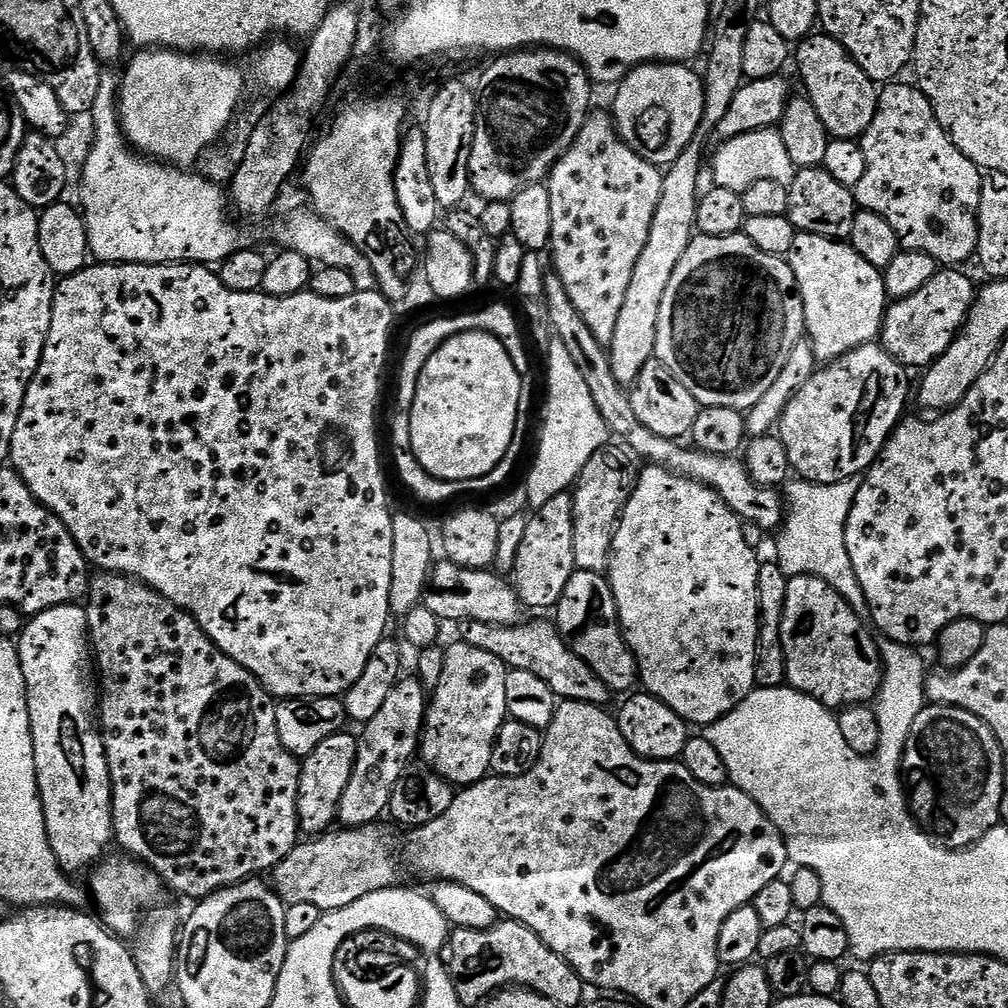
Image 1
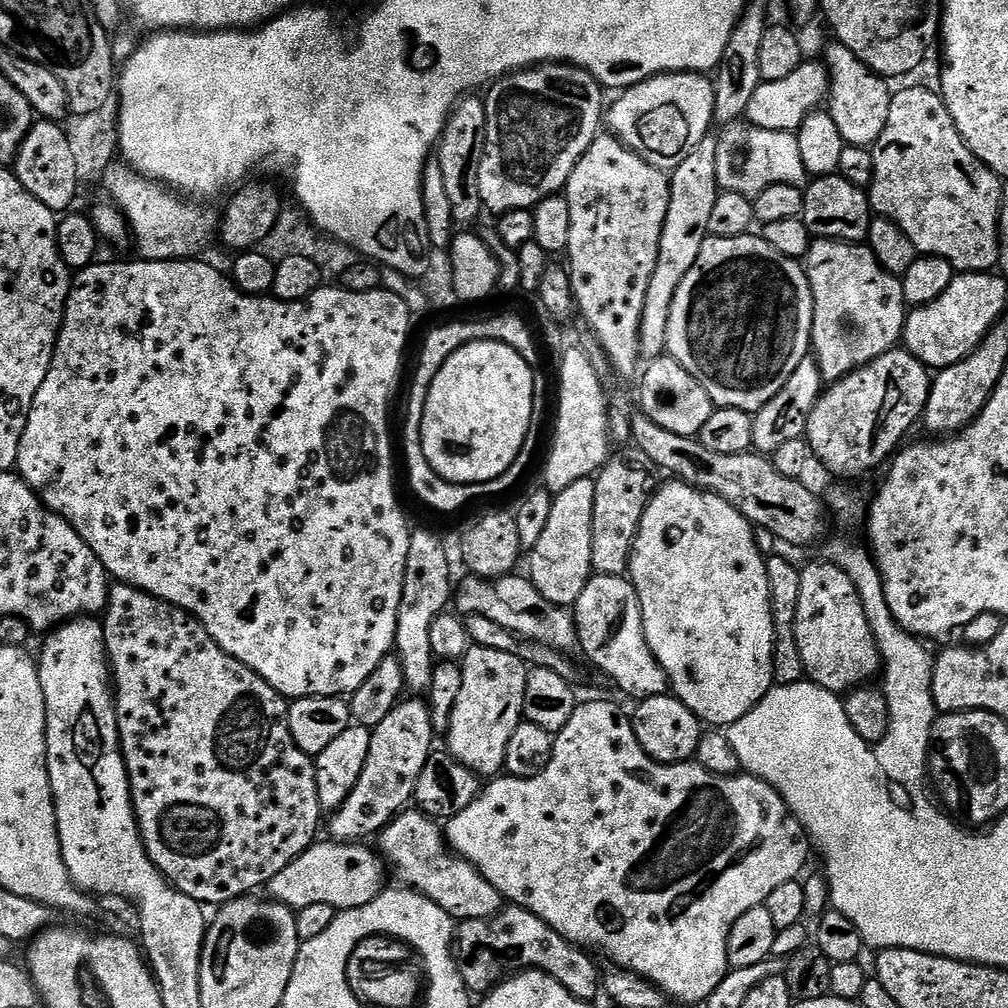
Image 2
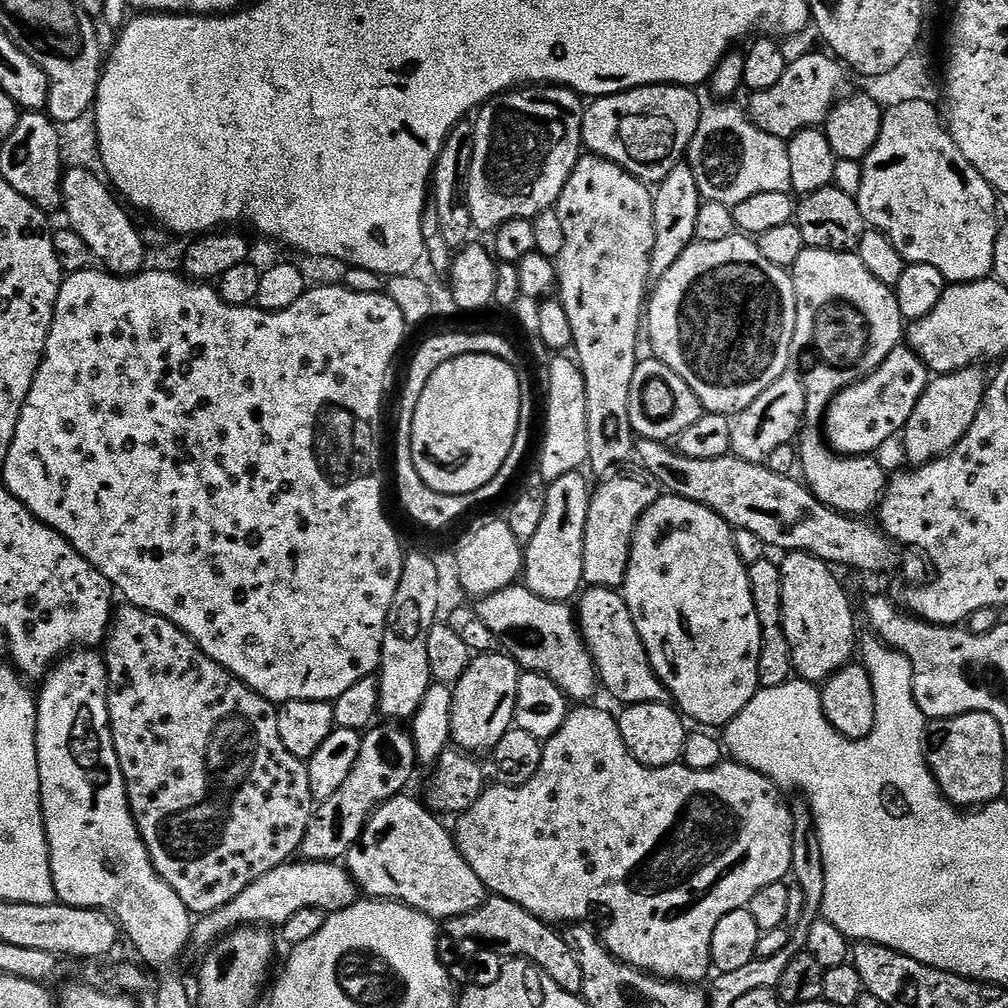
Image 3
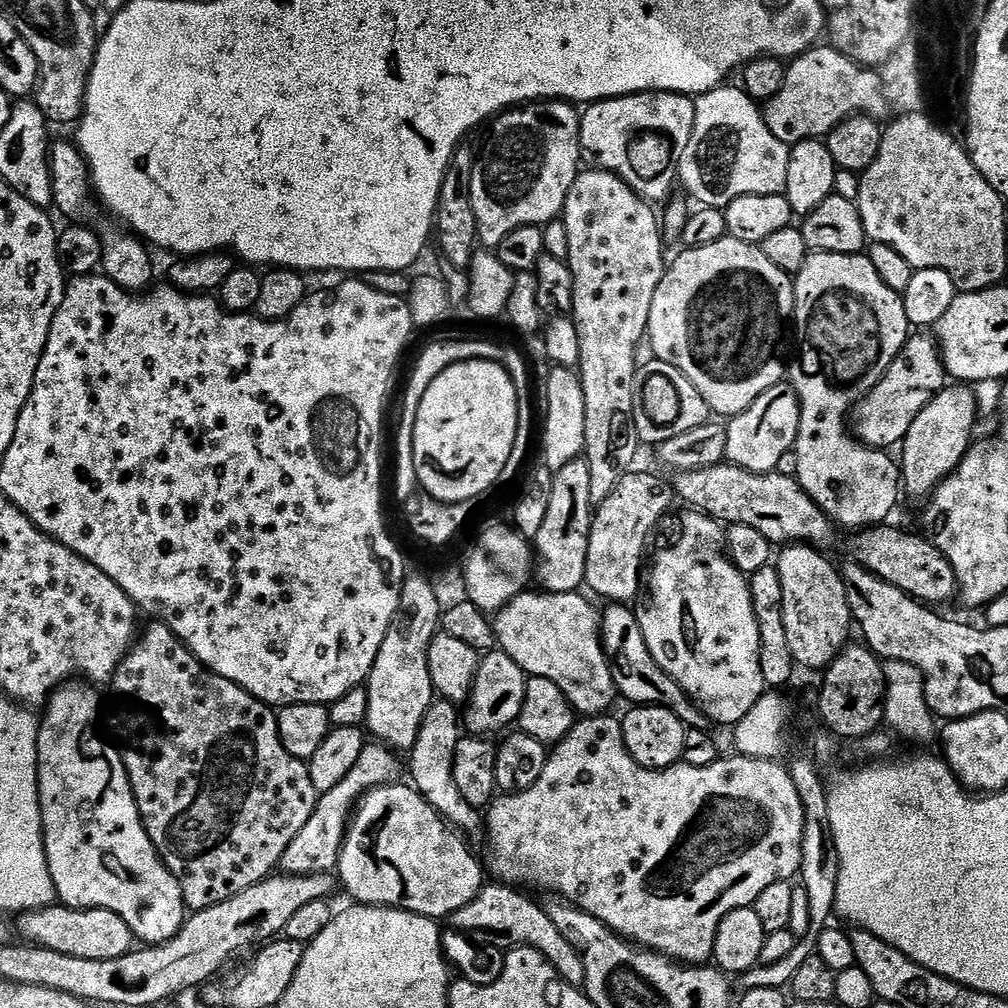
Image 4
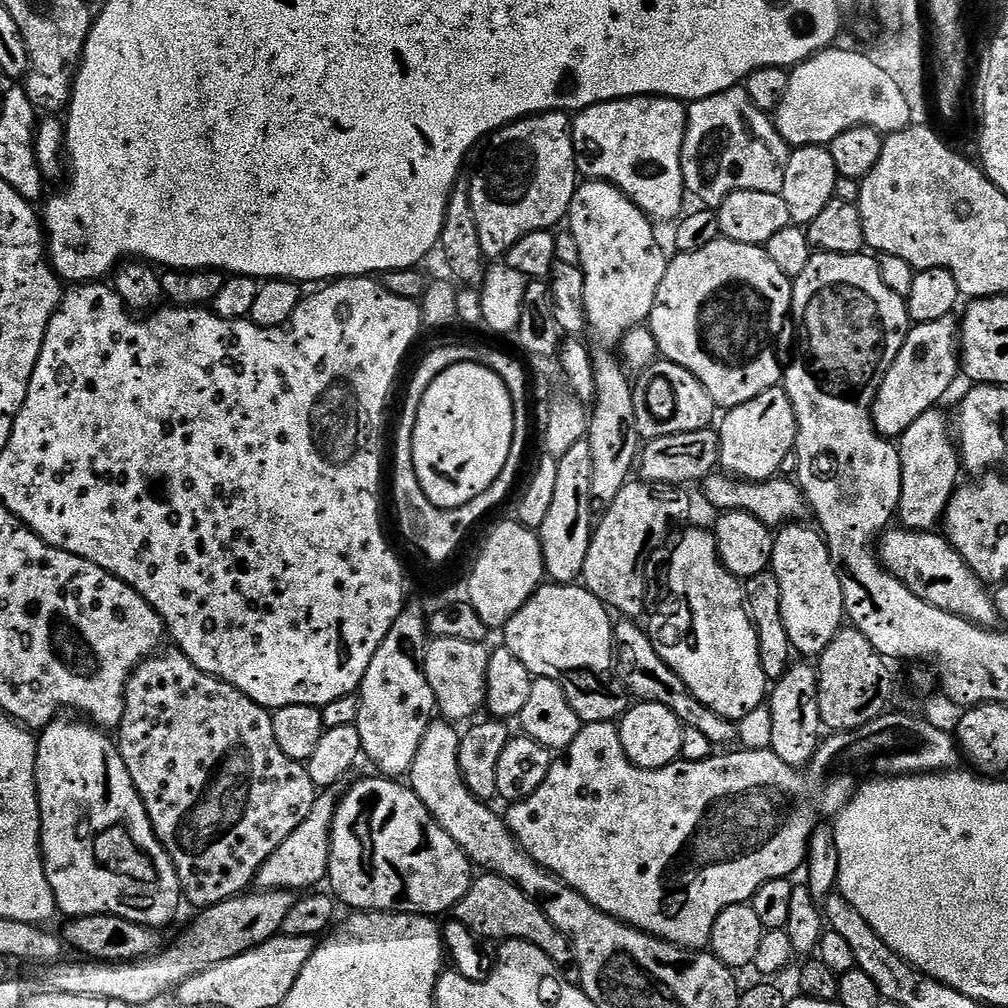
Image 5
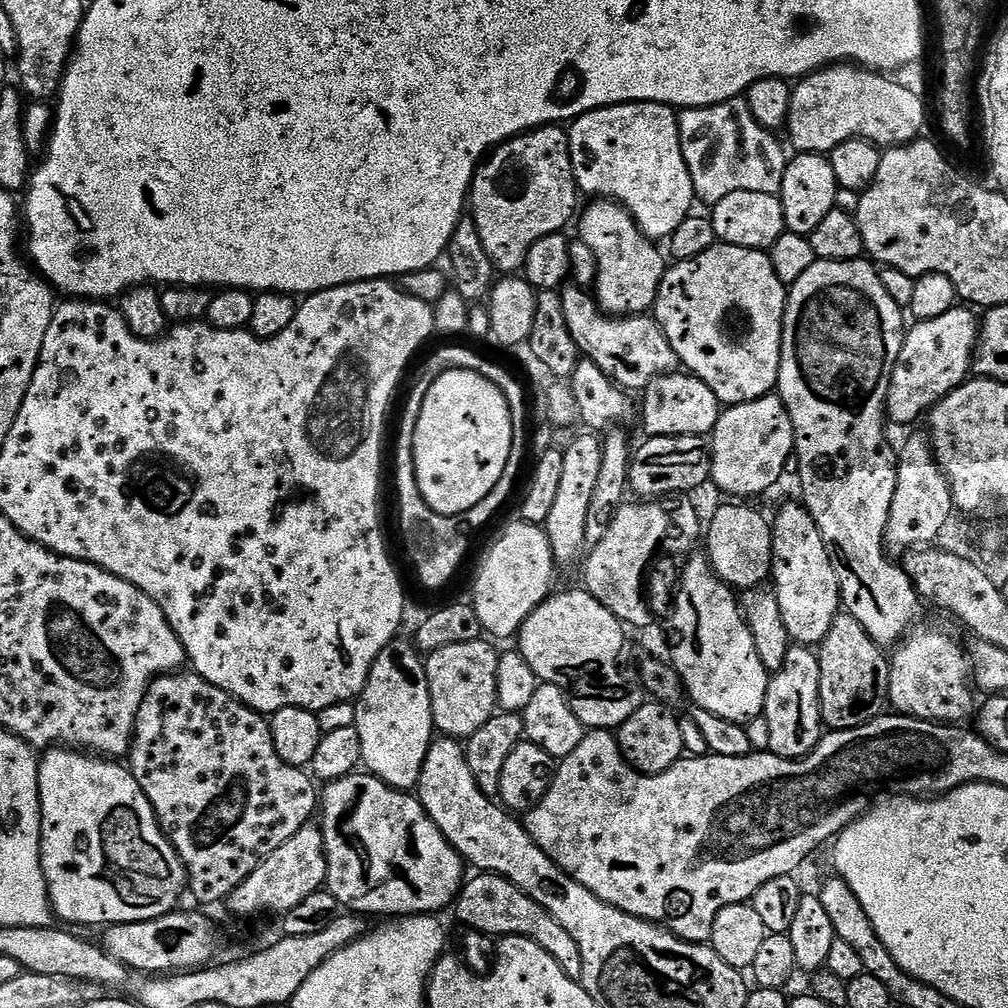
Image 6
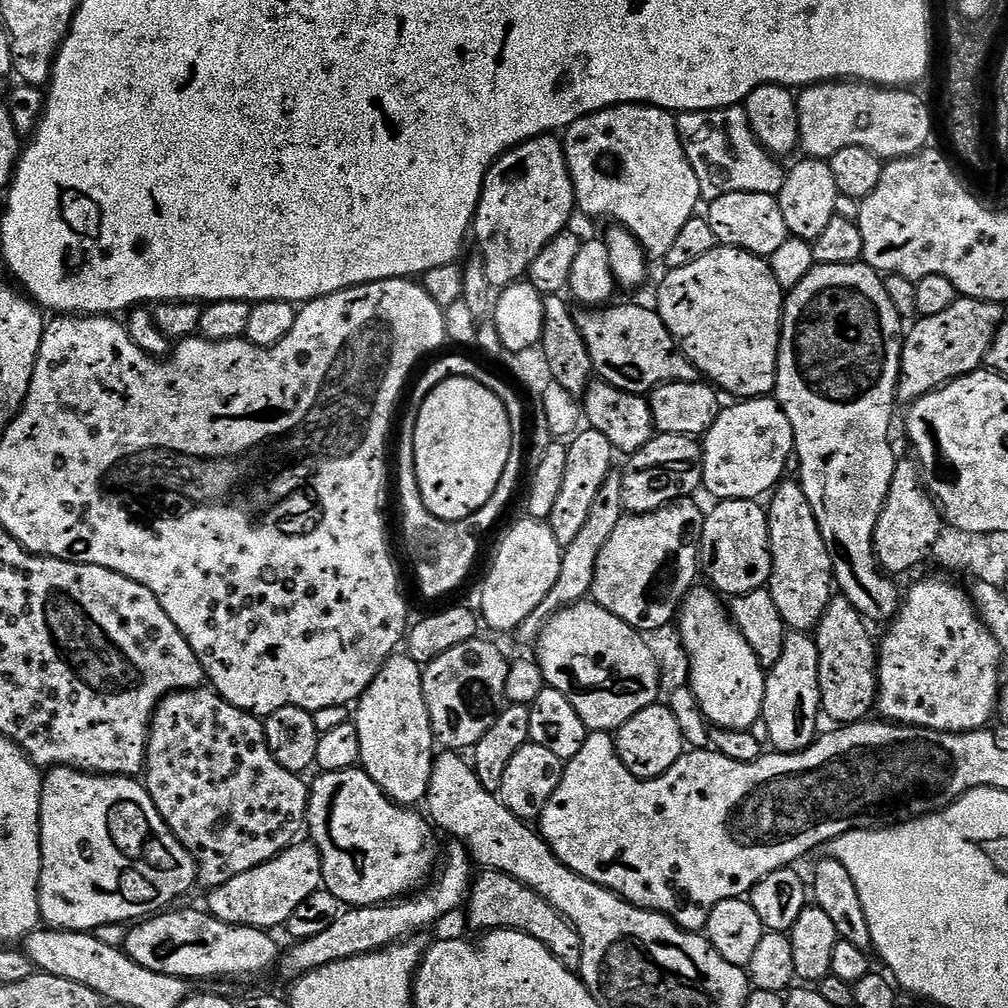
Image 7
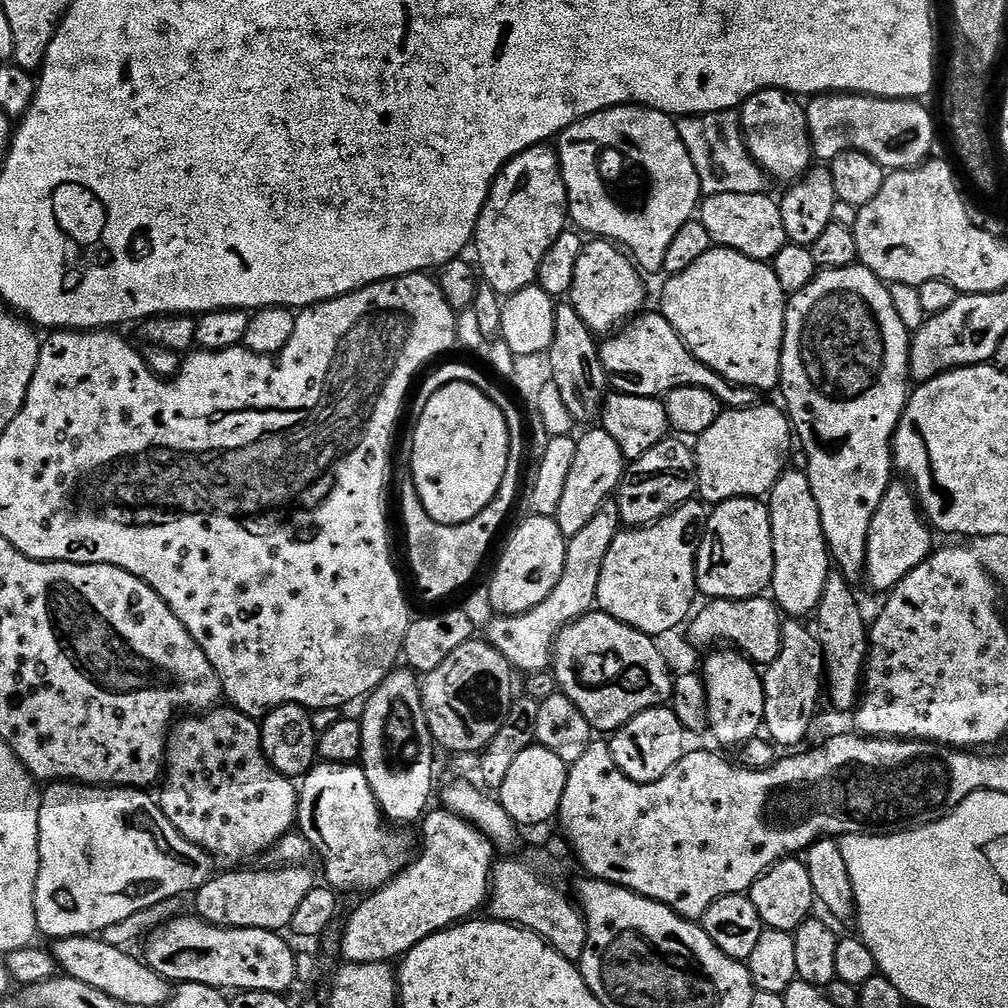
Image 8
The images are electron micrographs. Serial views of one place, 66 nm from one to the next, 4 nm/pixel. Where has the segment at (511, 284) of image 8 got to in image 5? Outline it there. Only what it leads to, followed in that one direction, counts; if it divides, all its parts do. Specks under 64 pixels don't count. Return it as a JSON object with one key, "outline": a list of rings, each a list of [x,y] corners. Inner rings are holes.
{"outline":[[[540,112],[537,116],[526,116],[523,120],[515,120],[513,124],[507,124],[505,128],[499,128],[497,132],[493,132],[490,137],[492,145],[488,148],[488,153],[484,156],[484,161],[480,164],[480,169],[476,172],[476,177],[471,177],[468,189],[470,190],[470,202],[474,206],[474,222],[477,223],[478,237],[481,239],[481,250],[485,257],[488,258],[504,258],[507,257],[508,248],[514,246],[514,242],[518,242],[518,238],[522,238],[527,232],[534,230],[555,229],[556,223],[563,221],[568,215],[568,207],[576,193],[578,183],[578,173],[576,171],[576,155],[574,154],[574,146],[572,145],[572,120],[567,112]]]}

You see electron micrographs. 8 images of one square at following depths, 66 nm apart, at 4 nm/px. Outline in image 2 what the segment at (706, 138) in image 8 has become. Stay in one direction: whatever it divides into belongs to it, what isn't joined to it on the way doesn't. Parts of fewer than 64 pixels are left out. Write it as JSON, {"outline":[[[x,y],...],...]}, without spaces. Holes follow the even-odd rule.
{"outline":[[[751,126],[738,127],[725,127],[721,131],[724,133],[715,137],[717,189],[751,198],[775,184],[799,185],[800,179],[805,179],[806,173],[793,133],[762,130]]]}

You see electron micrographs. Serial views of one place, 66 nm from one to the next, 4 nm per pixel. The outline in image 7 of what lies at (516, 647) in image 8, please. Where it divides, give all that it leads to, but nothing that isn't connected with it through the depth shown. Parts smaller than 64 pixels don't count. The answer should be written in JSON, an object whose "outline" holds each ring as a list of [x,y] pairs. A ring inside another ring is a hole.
{"outline":[[[614,470],[608,475],[606,482],[602,482],[602,490],[598,490],[598,495],[595,496],[594,503],[590,506],[590,514],[582,530],[575,536],[574,542],[570,542],[563,549],[560,557],[560,573],[558,582],[554,582],[554,590],[546,594],[538,610],[534,610],[534,614],[530,614],[530,618],[526,618],[526,622],[520,625],[518,636],[528,642],[535,641],[540,634],[540,629],[547,624],[552,615],[572,604],[581,603],[591,593],[594,586],[594,566],[598,566],[598,554],[602,554],[602,546],[606,546],[610,534],[614,534],[618,522],[624,515],[626,513],[622,502],[622,478],[620,472]]]}

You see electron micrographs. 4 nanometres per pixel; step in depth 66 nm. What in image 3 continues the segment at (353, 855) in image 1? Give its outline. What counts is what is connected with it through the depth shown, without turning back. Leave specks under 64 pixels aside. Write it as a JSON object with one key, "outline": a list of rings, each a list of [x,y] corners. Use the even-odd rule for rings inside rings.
{"outline":[[[297,859],[270,870],[270,874],[262,874],[258,882],[250,882],[234,902],[222,906],[218,910],[201,915],[195,921],[192,930],[191,947],[208,950],[221,938],[245,925],[283,926],[298,910],[321,908],[329,914],[350,907],[358,899],[358,889],[351,872],[343,863],[330,860]]]}

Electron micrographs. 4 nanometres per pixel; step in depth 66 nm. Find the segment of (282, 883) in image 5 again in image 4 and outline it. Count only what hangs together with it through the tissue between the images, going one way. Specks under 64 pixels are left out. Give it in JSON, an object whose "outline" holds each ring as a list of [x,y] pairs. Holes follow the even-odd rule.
{"outline":[[[365,743],[362,754],[358,754],[358,762],[354,762],[350,769],[350,774],[346,774],[346,778],[342,778],[342,782],[334,786],[334,790],[319,793],[314,814],[310,814],[310,822],[302,826],[302,830],[294,837],[294,842],[290,842],[290,846],[286,846],[286,850],[280,855],[279,871],[289,876],[331,873],[340,857],[344,835],[348,832],[348,822],[352,819],[356,805],[370,790],[397,783],[401,779],[400,772],[402,776],[401,757],[387,744]]]}

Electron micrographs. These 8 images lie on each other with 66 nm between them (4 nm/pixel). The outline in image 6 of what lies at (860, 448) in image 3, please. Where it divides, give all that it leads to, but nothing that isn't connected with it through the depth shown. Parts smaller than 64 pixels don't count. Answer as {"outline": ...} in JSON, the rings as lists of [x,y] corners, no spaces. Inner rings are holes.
{"outline":[[[957,306],[938,318],[921,320],[907,329],[898,362],[892,371],[886,416],[896,424],[912,424],[931,412],[932,407],[972,372],[972,353],[980,339],[978,316],[971,307]]]}

